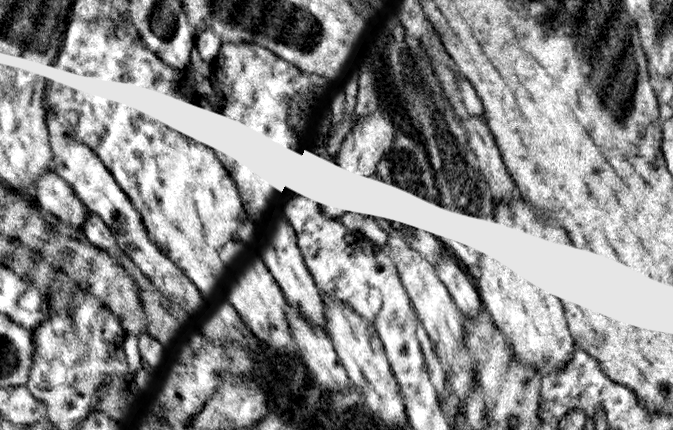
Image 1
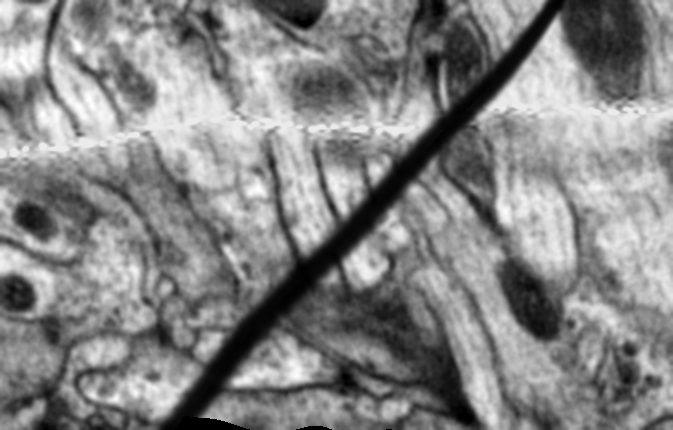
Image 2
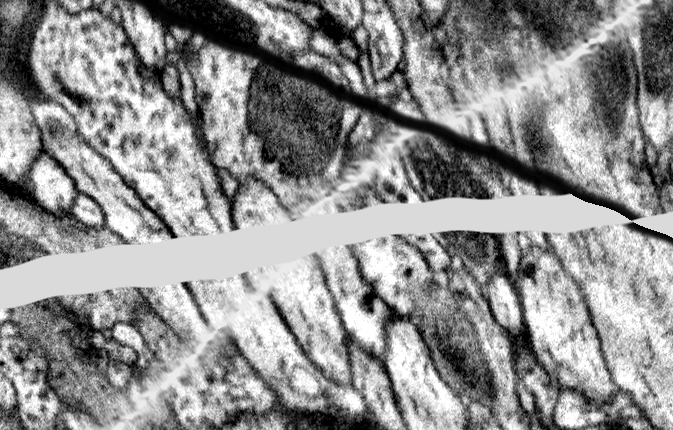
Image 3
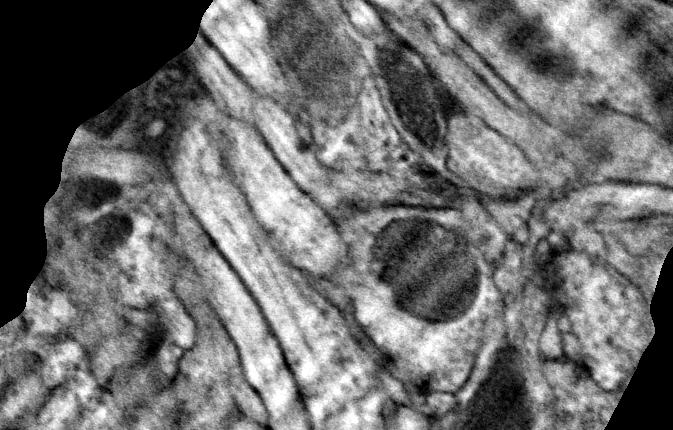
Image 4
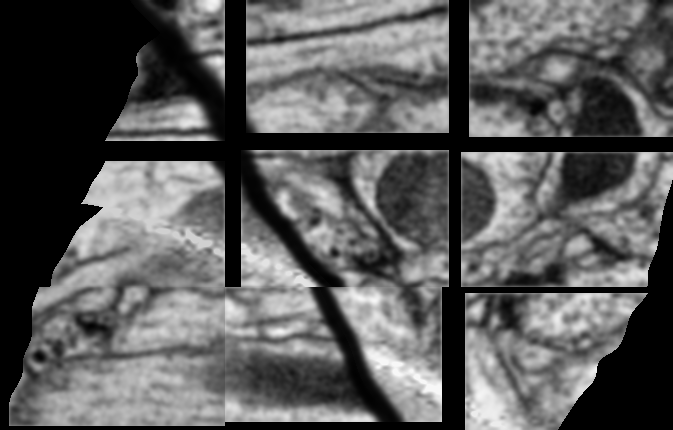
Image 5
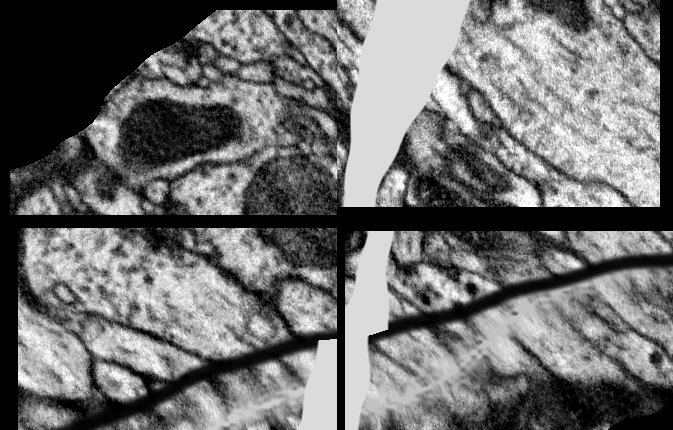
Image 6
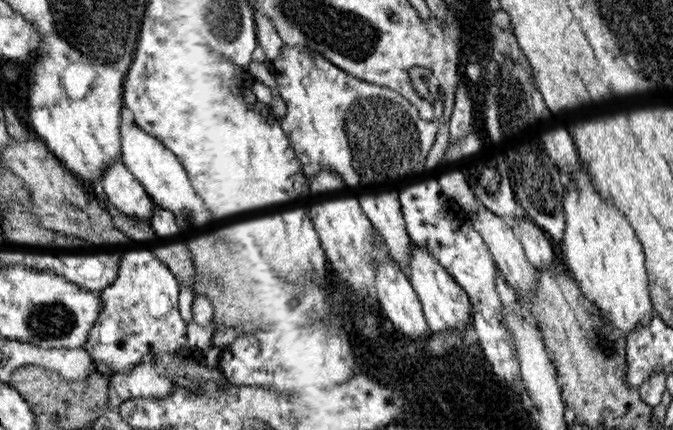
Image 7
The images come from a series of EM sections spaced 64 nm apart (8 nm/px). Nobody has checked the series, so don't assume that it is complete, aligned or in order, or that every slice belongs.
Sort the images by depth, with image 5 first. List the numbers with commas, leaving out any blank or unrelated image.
5, 4, 3, 6, 1, 7, 2

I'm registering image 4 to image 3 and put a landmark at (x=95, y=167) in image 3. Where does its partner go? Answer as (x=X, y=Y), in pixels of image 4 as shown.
(x=300, y=426)

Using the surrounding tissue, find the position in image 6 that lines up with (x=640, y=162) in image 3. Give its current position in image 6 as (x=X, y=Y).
(x=612, y=32)

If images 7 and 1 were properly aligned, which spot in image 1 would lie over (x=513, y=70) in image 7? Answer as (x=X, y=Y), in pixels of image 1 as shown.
(x=416, y=31)

